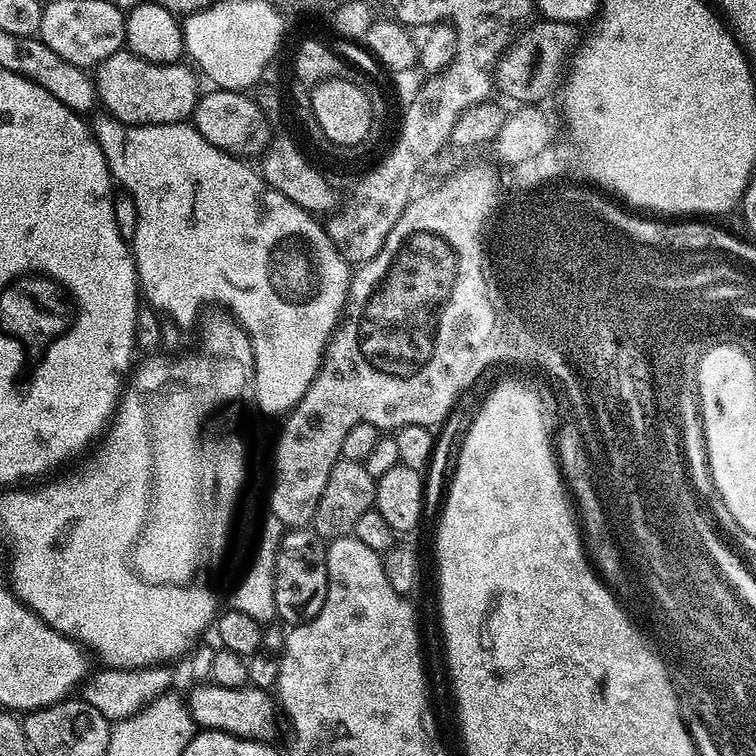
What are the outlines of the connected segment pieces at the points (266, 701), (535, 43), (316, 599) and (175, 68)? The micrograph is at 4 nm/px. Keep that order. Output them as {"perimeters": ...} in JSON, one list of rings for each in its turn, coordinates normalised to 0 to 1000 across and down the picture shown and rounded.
{"perimeters":[[[[265,902],[246,915],[246,930],[254,952],[266,964],[303,968],[321,979],[358,980],[360,967],[365,963],[368,931],[351,911],[335,907],[300,910],[279,902]]],[[[721,24],[714,29],[716,32],[705,30],[679,52],[653,93],[660,120],[663,116],[675,131],[684,132],[681,136],[688,140],[709,140],[720,135],[714,132],[733,126],[735,115],[739,111],[742,115],[753,94],[754,81],[762,74],[770,58],[766,42],[769,38],[761,30]]],[[[411,697],[406,698],[382,698],[372,708],[370,726],[365,734],[365,742],[362,743],[362,802],[365,803],[366,816],[373,821],[377,820],[377,827],[390,828],[393,825],[403,825],[410,823],[421,812],[421,807],[426,807],[426,796],[431,796],[431,780],[434,779],[434,750],[431,749],[431,738],[434,737],[434,726],[430,716],[425,709],[413,702]]],[[[160,66],[130,86],[124,104],[131,136],[139,138],[146,152],[163,164],[237,164],[259,147],[259,134],[267,126],[266,118],[259,118],[258,99],[247,83],[201,85]]]]}

